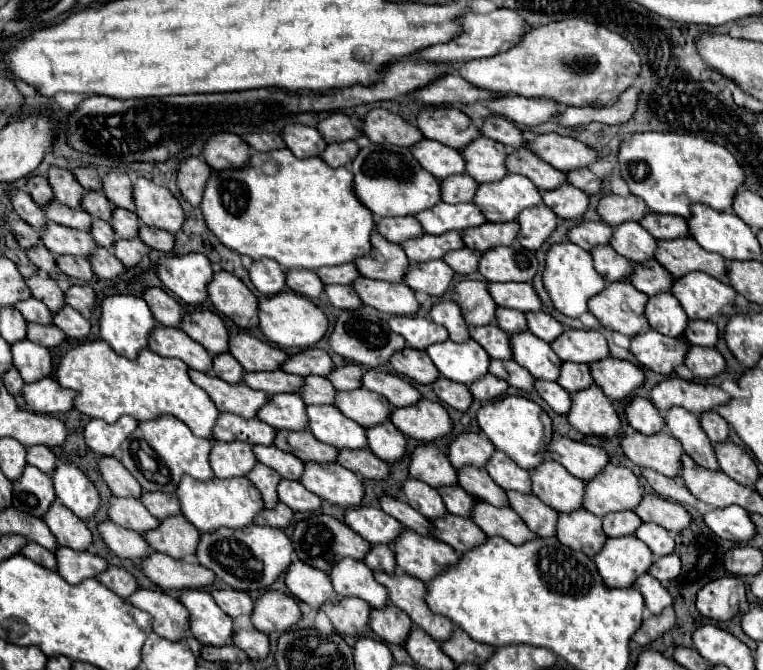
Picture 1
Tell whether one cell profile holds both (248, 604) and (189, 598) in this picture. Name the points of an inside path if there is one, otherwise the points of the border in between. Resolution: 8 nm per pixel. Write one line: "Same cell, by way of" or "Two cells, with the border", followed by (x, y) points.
Two cells, with the border (211, 592), (213, 600), (220, 606), (220, 609), (234, 619), (234, 626), (237, 630)

